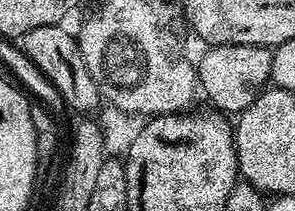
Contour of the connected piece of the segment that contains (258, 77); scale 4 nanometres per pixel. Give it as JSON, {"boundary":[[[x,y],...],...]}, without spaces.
{"boundary":[[[213,45],[196,64],[197,82],[203,95],[210,99],[212,106],[221,113],[240,113],[255,101],[263,88],[270,82],[272,50],[259,45]]]}

